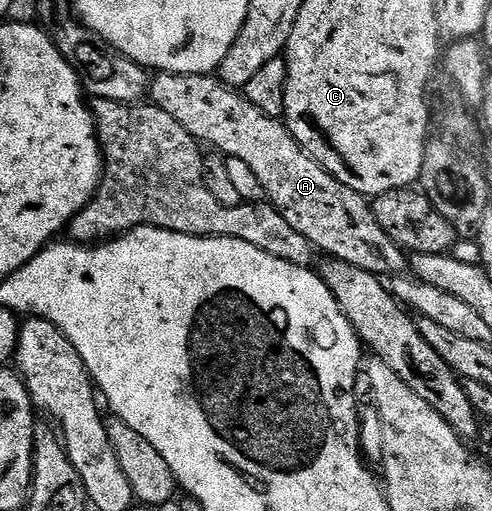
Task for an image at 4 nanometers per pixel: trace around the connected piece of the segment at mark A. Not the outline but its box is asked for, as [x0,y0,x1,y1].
[149,73,411,278]

